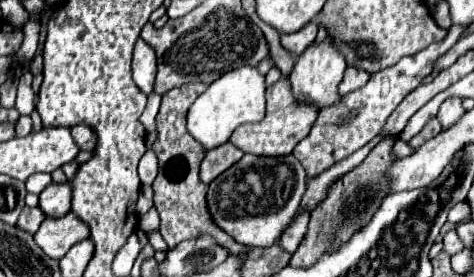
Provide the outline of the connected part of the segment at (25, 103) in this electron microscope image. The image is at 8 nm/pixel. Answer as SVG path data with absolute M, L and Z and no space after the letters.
M24 73L20 77L18 97L16 97L16 109L20 111L20 115L30 115L34 111L34 107L36 107L34 101L36 101L36 95L32 91L32 75Z

